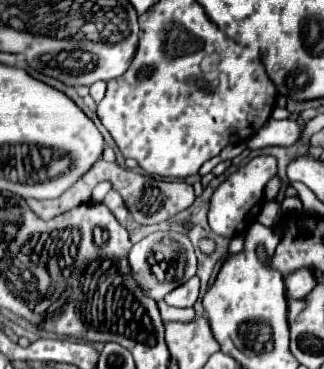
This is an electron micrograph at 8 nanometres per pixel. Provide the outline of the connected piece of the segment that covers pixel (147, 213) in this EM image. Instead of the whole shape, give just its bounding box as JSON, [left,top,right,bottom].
[27,160,195,224]

